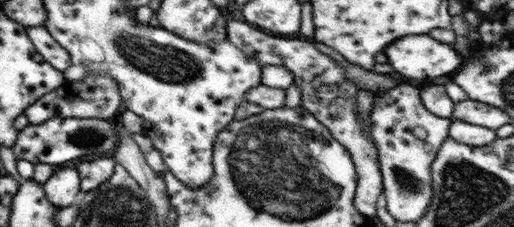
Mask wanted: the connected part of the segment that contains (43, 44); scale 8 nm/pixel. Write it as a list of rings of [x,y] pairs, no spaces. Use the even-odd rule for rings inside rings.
[[[44,25],[26,26],[26,30],[32,44],[48,64],[60,72],[64,72],[71,65],[68,51],[54,40]]]

